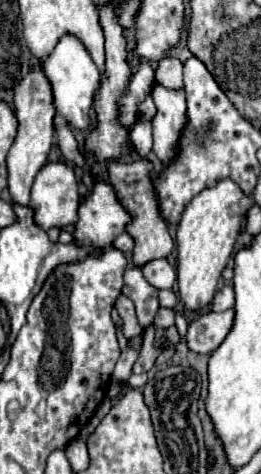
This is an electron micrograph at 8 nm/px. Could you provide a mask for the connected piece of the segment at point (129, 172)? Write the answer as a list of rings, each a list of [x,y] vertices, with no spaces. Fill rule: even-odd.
[[[138,160],[134,164],[110,162],[106,166],[106,170],[108,170],[108,182],[114,188],[114,194],[118,196],[118,202],[122,204],[122,208],[126,208],[126,212],[132,218],[132,222],[126,224],[126,232],[134,238],[134,252],[132,252],[134,266],[142,268],[150,260],[166,258],[172,252],[174,242],[168,234],[168,224],[160,216],[158,200],[154,196],[154,186],[152,186],[152,180],[150,180],[152,164],[148,160]]]

